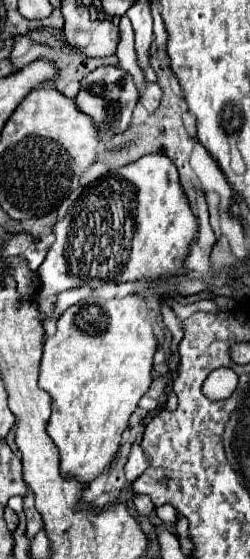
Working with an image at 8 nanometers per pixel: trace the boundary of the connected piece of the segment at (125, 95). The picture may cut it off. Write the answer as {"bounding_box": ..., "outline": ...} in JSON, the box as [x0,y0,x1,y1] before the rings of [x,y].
{"bounding_box":[76,65,138,137],"outline":[[[104,65],[94,69],[80,81],[80,93],[76,97],[76,107],[84,115],[92,117],[92,123],[96,125],[100,137],[124,133],[130,127],[130,119],[136,103],[138,103],[138,89],[130,73],[126,73],[120,67],[104,67]]]}

